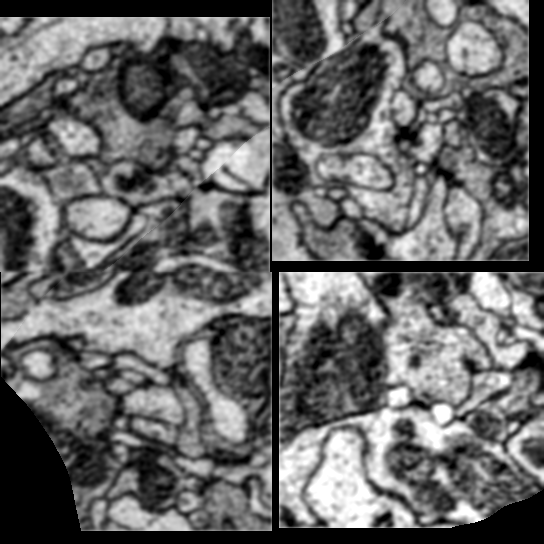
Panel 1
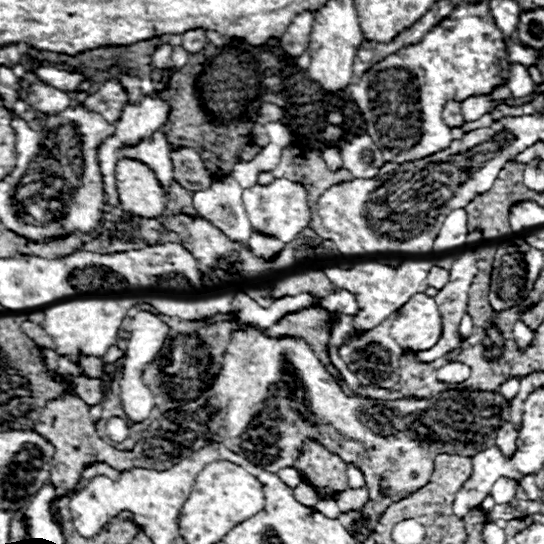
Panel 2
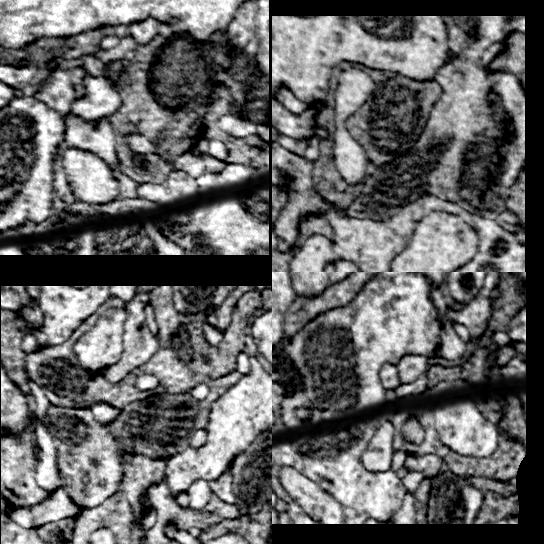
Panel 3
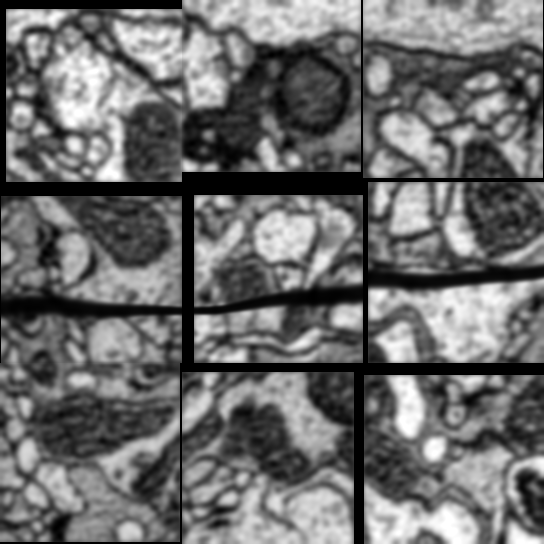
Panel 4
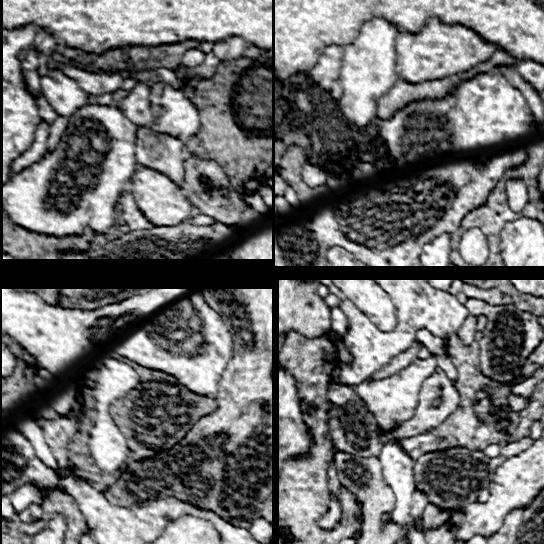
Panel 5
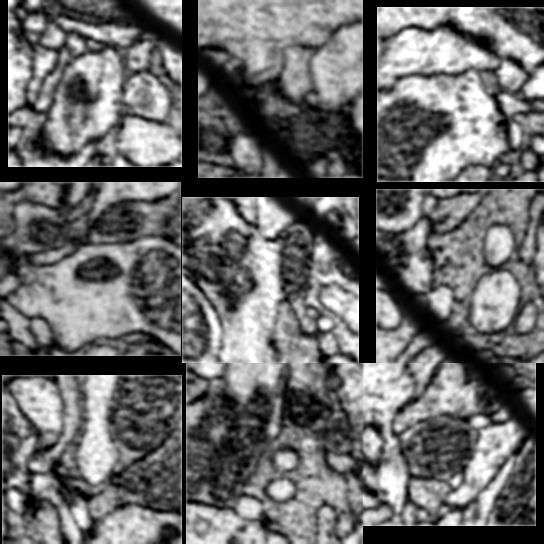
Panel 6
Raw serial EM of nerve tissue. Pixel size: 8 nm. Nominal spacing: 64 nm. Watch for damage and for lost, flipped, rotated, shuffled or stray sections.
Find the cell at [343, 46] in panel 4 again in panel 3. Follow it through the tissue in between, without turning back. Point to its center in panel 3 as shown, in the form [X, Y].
[142, 33]

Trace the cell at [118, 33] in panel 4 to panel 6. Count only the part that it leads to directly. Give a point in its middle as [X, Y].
[440, 53]

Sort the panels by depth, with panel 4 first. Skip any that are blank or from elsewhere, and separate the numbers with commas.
4, 2, 3, 5, 1, 6

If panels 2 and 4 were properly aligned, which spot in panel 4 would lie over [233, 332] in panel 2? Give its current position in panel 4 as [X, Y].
[324, 356]

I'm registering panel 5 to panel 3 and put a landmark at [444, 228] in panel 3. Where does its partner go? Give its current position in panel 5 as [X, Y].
[194, 532]

